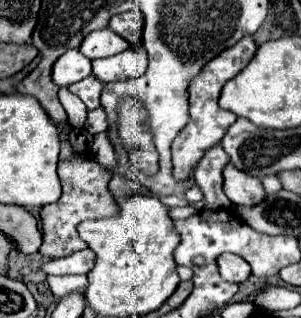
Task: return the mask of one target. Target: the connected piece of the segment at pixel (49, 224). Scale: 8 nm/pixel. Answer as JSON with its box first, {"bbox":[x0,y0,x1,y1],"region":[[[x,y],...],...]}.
{"bbox":[39,152,117,258],"region":[[[75,152],[71,160],[59,162],[59,178],[63,184],[63,194],[57,202],[47,204],[41,208],[41,222],[43,222],[43,244],[39,248],[41,256],[47,258],[63,258],[71,256],[73,252],[79,252],[87,248],[83,240],[79,240],[77,224],[87,218],[105,218],[117,212],[117,204],[109,192],[109,180],[111,174],[95,162],[91,154],[79,154]]]}

